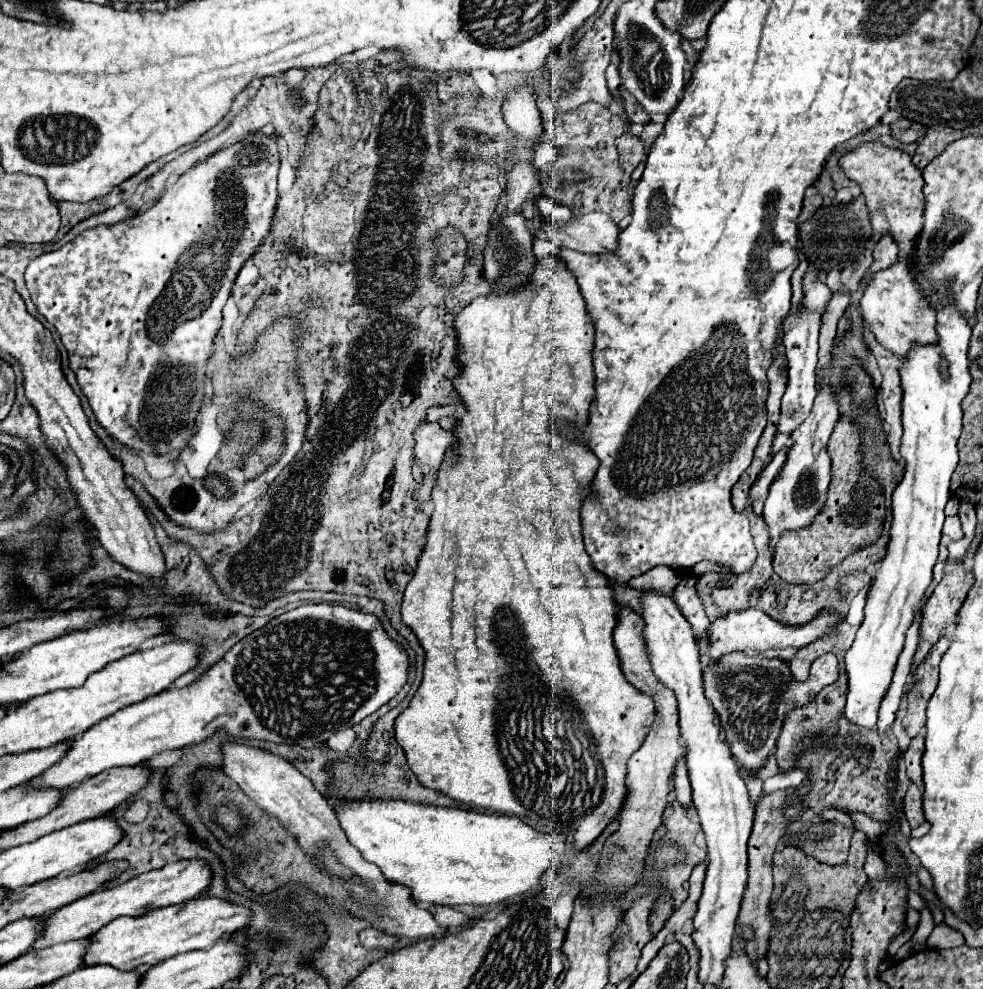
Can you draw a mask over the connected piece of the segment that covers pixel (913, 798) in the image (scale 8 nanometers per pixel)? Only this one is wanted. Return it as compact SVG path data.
M912 784L906 792L906 798L904 798L904 814L910 822L910 828L916 828L924 822L924 812L922 812L922 790Z

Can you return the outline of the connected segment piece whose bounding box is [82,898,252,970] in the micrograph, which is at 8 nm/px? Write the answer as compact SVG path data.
M196 898L178 906L148 912L142 918L122 916L92 934L90 948L86 948L86 954L82 956L82 966L110 964L118 970L154 966L166 958L186 954L190 950L210 948L210 944L216 944L220 938L230 936L238 928L246 926L250 916L250 910L218 898Z

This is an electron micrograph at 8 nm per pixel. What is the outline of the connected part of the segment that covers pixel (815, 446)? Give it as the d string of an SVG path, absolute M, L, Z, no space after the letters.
M830 382L824 384L814 400L814 408L810 416L790 436L792 446L788 448L788 460L782 466L780 476L772 482L770 494L764 502L764 512L762 512L770 532L772 552L776 552L776 544L784 532L796 532L810 526L826 504L826 492L830 484L830 456L826 452L826 444L834 430L834 424L840 418L838 406L840 406L838 396L832 384Z

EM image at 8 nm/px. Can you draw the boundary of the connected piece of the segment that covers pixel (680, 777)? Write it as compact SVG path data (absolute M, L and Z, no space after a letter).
M685 755L679 758L673 777L676 800L685 808L688 808L691 803L691 786L686 768Z

